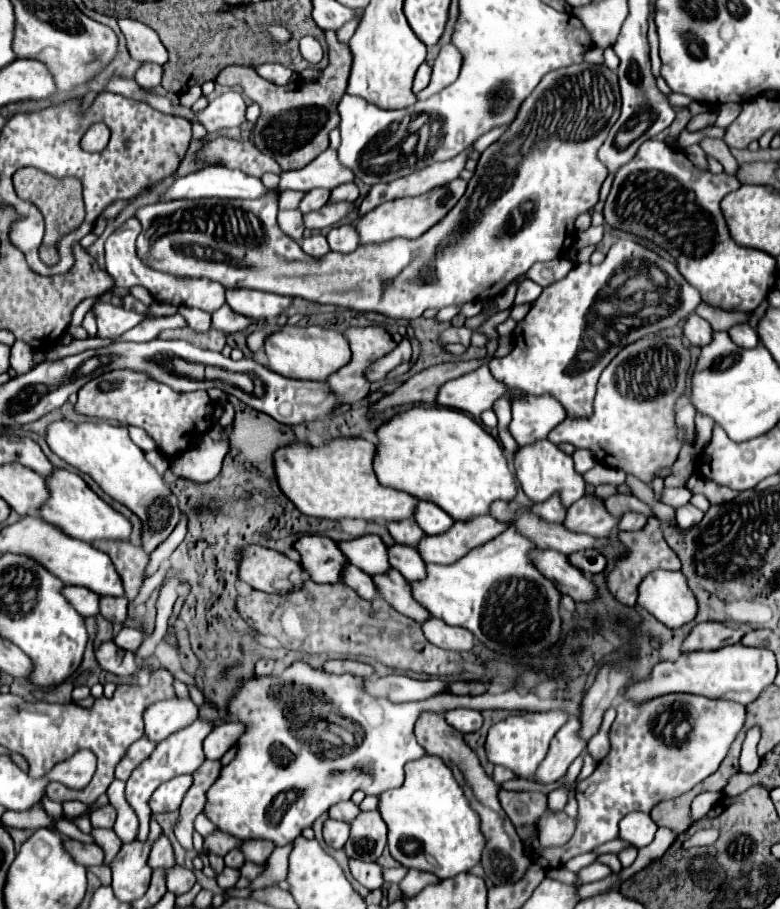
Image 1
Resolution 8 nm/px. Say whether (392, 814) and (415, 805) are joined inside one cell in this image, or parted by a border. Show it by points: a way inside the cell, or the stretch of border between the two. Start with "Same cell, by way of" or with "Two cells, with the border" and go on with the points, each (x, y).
Same cell, by way of (392, 811)

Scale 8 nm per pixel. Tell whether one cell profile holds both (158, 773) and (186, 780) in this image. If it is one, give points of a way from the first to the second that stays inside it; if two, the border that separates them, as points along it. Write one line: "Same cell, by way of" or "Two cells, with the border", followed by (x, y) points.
Two cells, with the border (153, 814), (149, 802), (154, 791), (162, 783), (167, 783), (170, 779), (178, 777), (178, 775), (190, 774), (192, 776)

